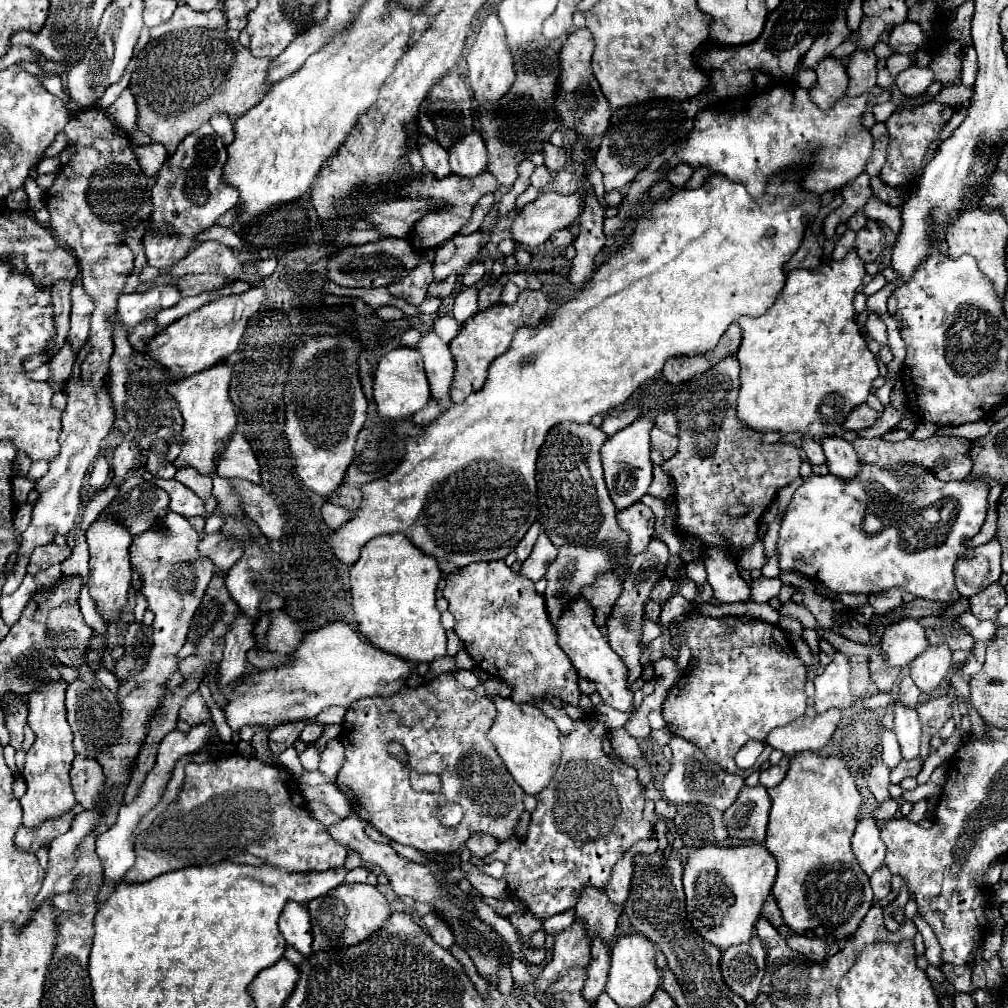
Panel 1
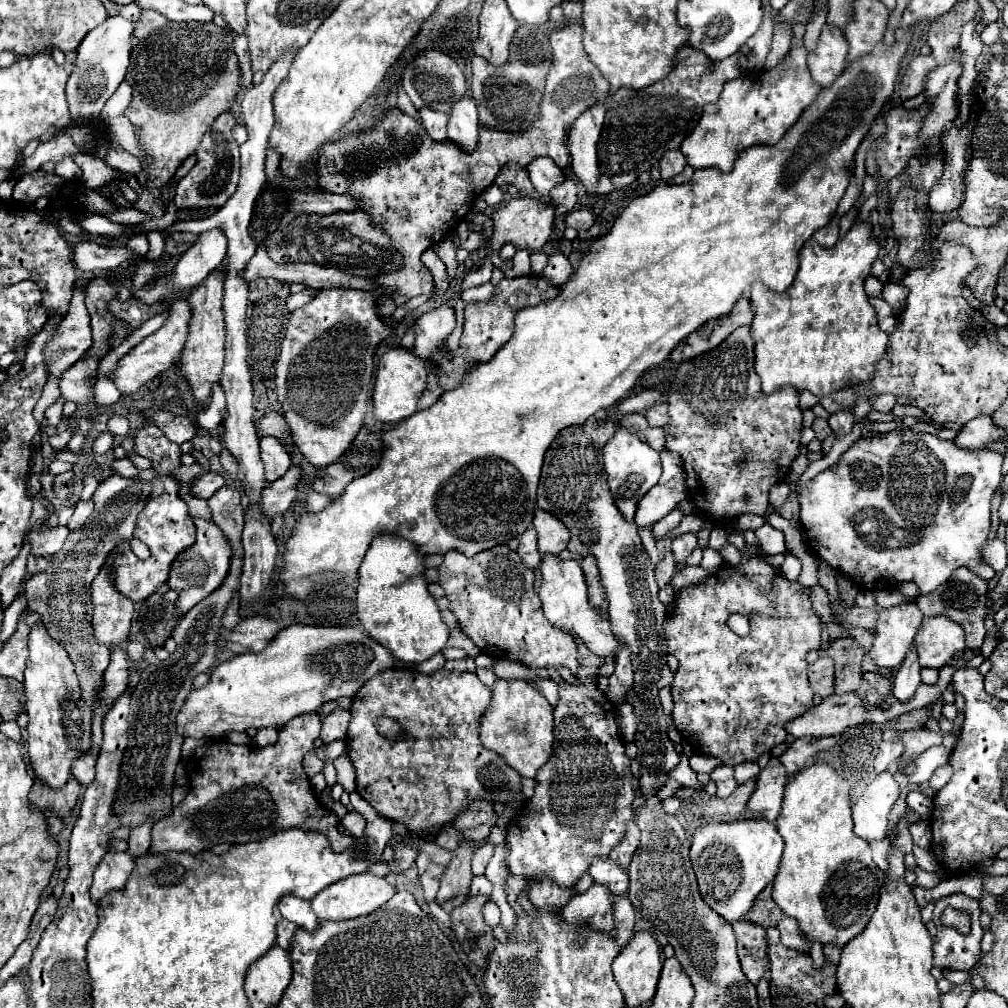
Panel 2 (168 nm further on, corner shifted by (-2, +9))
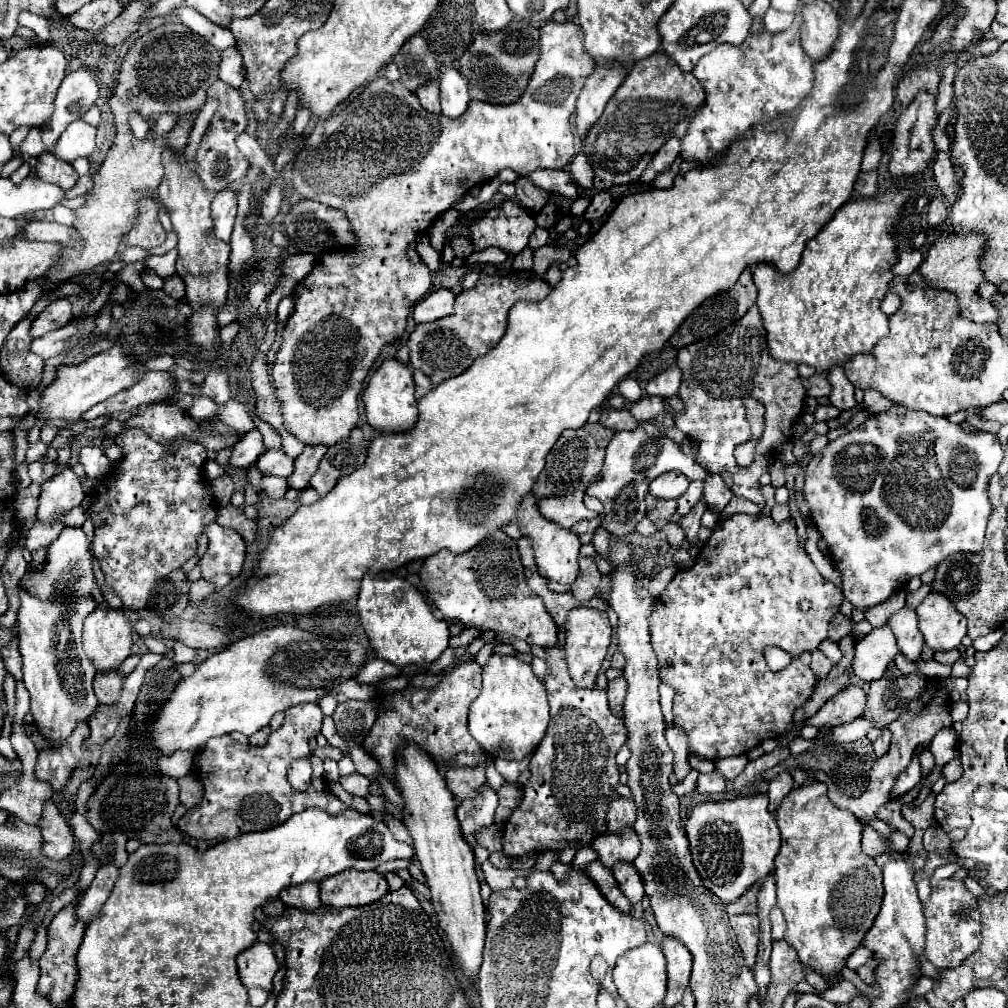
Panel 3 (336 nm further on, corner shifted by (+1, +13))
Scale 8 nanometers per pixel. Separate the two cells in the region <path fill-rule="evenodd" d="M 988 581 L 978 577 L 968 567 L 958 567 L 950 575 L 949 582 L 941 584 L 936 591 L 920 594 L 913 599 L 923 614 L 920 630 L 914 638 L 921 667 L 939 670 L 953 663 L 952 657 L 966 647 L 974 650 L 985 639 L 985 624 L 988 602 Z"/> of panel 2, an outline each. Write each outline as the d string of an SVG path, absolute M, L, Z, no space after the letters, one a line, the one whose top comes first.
M958 567L950 575L949 582L941 584L936 591L929 594L920 594L913 599L913 602L919 607L923 616L930 617L934 615L945 615L952 619L954 623L963 627L965 630L966 647L974 650L981 647L985 639L985 624L987 616L988 602L988 581L978 577L975 572L968 567Z
M945 615L923 616L920 630L914 638L914 646L918 651L921 667L939 670L941 667L953 663L952 657L966 648L965 630Z

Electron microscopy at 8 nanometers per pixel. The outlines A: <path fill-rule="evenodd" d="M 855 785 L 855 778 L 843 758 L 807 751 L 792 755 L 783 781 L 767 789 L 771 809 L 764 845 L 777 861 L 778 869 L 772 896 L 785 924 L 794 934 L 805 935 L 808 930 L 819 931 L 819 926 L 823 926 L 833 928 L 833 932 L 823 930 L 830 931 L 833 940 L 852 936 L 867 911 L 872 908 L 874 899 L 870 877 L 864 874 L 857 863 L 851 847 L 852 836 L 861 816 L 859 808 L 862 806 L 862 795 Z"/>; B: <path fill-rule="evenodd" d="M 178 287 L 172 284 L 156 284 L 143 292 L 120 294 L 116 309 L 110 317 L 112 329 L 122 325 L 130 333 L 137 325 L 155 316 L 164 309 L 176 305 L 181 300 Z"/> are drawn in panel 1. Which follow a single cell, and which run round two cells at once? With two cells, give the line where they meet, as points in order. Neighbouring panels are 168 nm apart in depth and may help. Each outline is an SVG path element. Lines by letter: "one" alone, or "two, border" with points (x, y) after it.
A: one
B: one

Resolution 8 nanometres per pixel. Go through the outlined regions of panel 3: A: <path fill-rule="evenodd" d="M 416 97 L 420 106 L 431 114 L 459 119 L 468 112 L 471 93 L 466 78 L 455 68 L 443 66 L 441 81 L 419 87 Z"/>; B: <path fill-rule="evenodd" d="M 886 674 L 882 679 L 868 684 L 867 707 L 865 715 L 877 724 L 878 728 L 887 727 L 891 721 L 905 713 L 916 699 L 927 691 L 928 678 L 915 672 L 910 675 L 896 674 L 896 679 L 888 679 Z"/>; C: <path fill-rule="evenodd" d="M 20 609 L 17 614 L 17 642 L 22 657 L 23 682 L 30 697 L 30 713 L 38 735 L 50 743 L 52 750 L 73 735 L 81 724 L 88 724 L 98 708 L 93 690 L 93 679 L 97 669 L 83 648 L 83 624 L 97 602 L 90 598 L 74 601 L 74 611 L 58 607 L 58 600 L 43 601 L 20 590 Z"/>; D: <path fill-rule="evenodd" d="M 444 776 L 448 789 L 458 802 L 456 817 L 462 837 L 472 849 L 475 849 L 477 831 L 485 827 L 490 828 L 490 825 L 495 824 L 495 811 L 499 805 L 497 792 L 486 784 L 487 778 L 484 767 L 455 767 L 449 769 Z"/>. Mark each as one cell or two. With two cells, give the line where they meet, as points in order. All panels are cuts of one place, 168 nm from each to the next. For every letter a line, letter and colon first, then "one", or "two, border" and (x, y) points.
A: two, border (439, 82), (438, 100), (441, 113)
B: one
C: one
D: two, border (485, 783), (473, 798), (464, 799), (458, 803)

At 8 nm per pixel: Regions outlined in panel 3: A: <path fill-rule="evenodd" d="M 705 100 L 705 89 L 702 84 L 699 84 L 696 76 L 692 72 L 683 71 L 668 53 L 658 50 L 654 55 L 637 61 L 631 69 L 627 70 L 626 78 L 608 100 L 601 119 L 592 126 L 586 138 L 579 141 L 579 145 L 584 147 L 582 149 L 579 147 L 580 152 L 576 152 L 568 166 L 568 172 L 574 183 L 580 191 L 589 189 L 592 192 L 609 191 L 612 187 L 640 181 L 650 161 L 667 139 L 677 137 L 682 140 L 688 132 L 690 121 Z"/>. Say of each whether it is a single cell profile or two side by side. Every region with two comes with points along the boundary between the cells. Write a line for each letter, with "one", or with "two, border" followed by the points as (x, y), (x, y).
A: two, border (579, 152), (586, 157), (594, 173), (592, 180), (592, 187), (594, 189)

